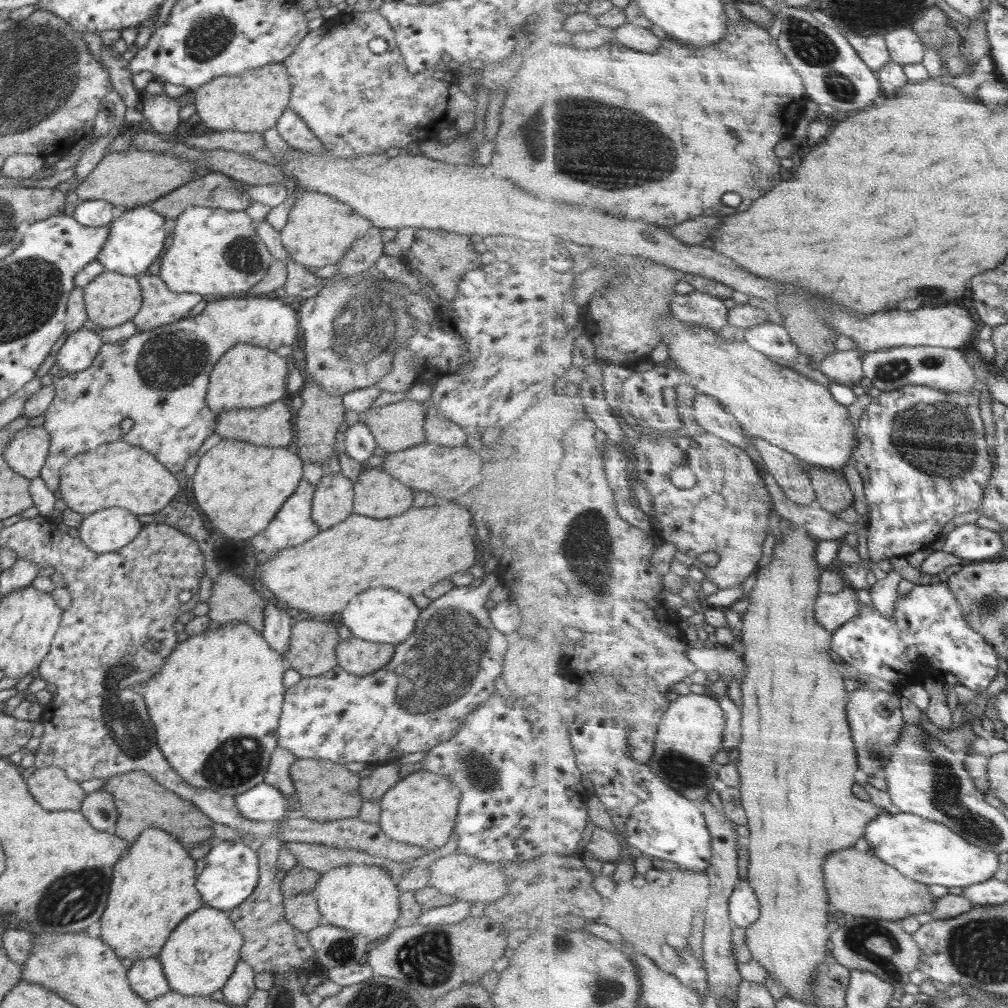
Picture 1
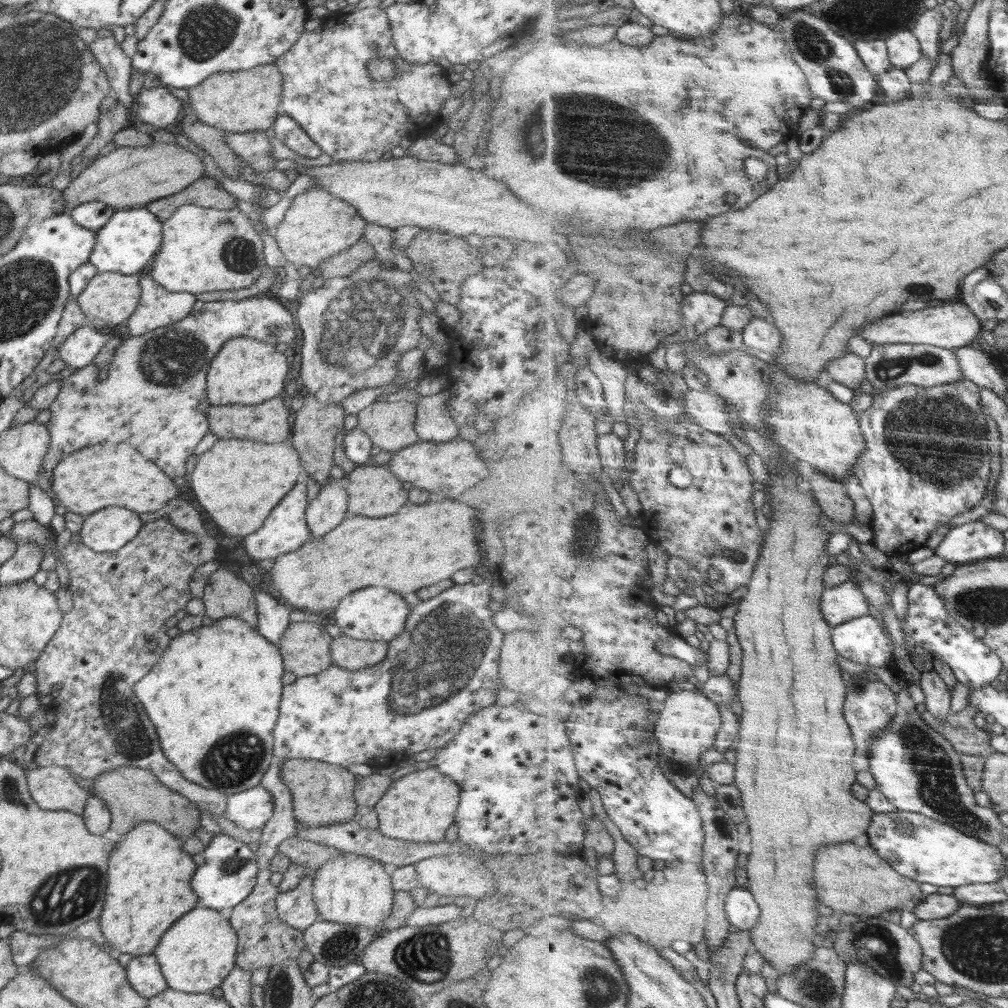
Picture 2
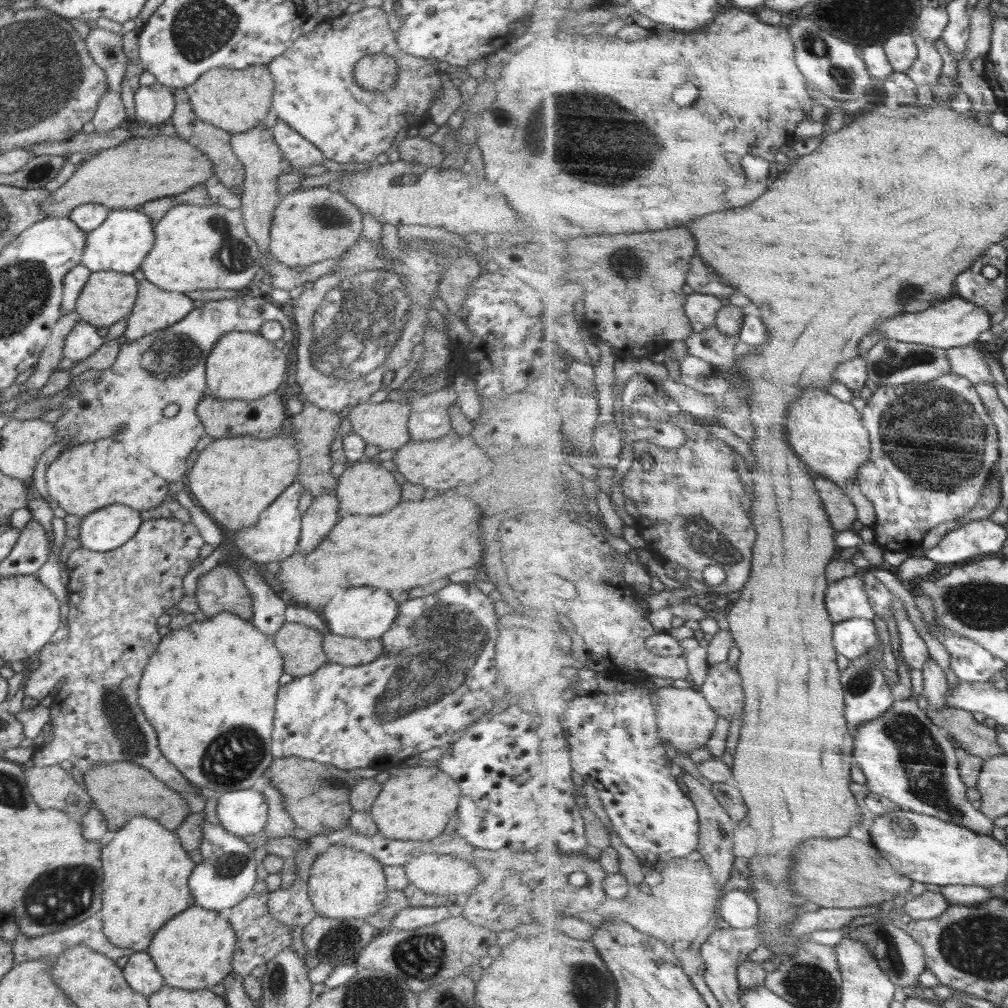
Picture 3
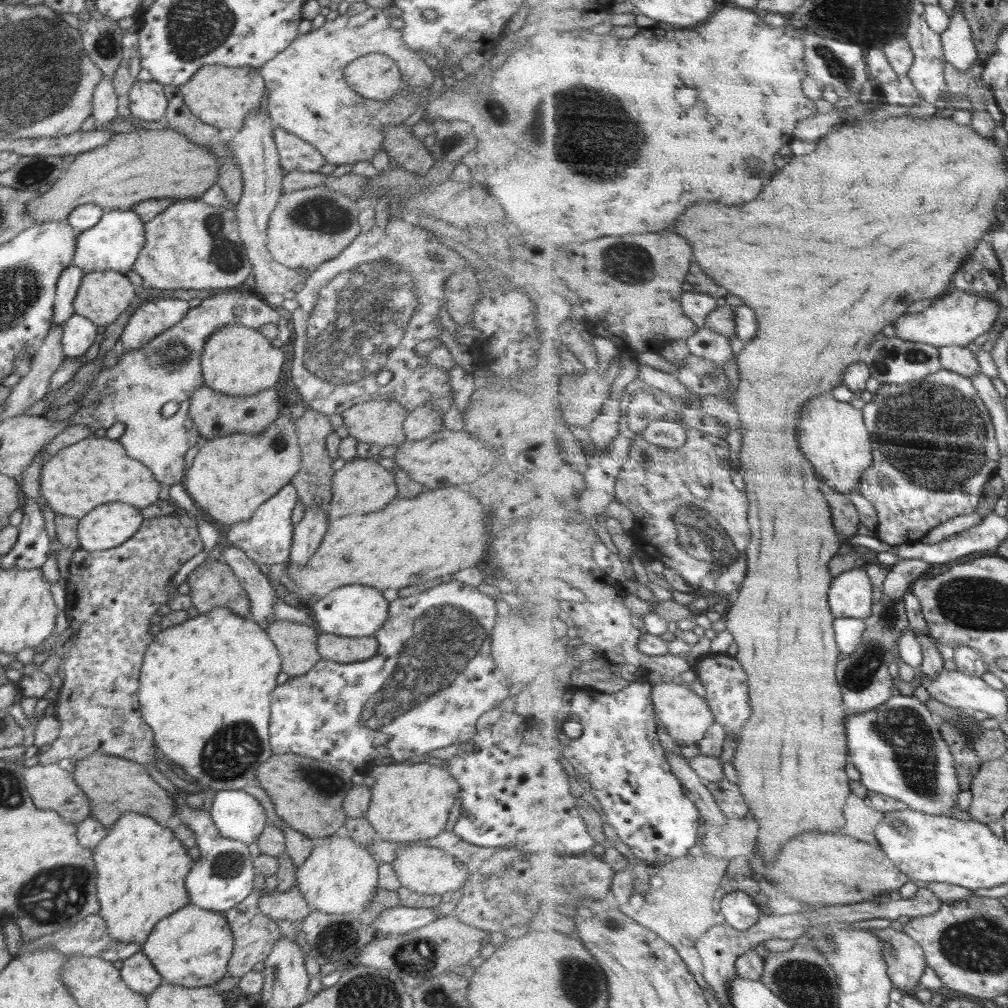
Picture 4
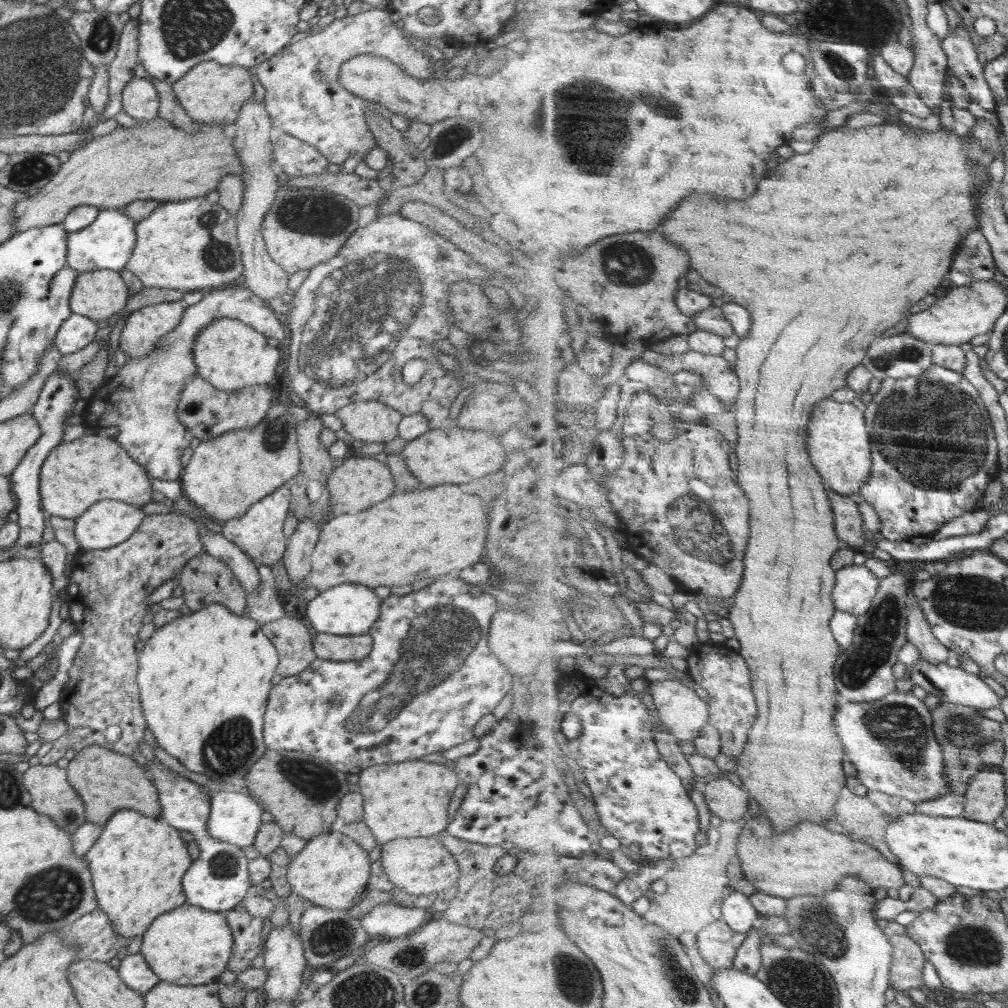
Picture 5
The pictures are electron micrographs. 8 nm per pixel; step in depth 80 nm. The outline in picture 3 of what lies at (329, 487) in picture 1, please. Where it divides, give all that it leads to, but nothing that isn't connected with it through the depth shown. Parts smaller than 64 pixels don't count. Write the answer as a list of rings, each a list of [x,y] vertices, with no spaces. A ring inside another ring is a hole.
[[[335,490],[314,498],[306,513],[301,516],[297,550],[301,550],[303,554],[314,550],[340,519],[339,510],[340,501]]]

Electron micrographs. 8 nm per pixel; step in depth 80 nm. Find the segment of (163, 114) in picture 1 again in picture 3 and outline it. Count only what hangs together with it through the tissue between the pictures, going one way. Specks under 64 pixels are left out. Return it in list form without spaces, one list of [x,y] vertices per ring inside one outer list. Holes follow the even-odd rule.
[[[160,82],[150,86],[140,85],[133,97],[135,115],[141,123],[162,125],[175,109],[171,89]]]

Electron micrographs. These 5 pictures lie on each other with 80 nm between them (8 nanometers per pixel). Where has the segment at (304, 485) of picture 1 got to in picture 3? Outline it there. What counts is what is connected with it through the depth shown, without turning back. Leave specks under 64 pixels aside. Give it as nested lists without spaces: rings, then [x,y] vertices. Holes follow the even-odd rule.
[[[295,480],[281,496],[278,496],[270,507],[262,511],[259,516],[259,521],[251,527],[236,531],[232,538],[224,539],[224,541],[217,545],[216,548],[210,553],[195,569],[186,573],[183,578],[183,589],[185,595],[194,596],[197,587],[197,580],[205,572],[214,568],[219,564],[221,558],[228,552],[230,545],[240,548],[248,559],[259,566],[265,566],[269,562],[282,562],[285,558],[292,556],[297,550],[297,544],[300,540],[300,527],[301,516],[298,511],[300,497],[305,492],[305,487],[301,482]]]

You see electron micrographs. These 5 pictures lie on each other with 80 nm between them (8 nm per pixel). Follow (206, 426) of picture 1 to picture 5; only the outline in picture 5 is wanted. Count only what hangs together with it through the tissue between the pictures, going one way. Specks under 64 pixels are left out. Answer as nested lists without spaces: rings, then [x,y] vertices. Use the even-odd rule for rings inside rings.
[[[224,285],[207,290],[203,298],[194,305],[185,305],[180,324],[162,337],[157,347],[142,359],[130,359],[122,368],[107,374],[88,400],[88,414],[84,424],[118,427],[116,441],[138,464],[141,464],[150,477],[177,481],[183,473],[180,457],[190,446],[194,435],[180,423],[177,415],[180,394],[186,381],[198,376],[194,363],[193,344],[197,334],[209,322],[221,318],[239,320],[267,337],[282,341],[286,332],[280,319],[260,297],[250,289]]]

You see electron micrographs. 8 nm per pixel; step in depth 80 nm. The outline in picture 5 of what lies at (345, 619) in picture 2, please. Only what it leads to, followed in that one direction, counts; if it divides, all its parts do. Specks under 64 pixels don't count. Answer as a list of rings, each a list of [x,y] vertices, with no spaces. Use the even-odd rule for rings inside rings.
[[[344,583],[323,590],[307,603],[307,622],[318,633],[335,634],[342,637],[366,634],[380,616],[381,599],[374,589],[358,584]]]

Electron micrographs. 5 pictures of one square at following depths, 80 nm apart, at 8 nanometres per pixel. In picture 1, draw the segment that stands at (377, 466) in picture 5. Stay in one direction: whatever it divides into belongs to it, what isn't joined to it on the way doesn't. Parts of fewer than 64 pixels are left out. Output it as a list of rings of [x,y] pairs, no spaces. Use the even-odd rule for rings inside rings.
[[[366,467],[353,482],[353,512],[370,518],[390,518],[412,508],[414,492],[378,467]]]

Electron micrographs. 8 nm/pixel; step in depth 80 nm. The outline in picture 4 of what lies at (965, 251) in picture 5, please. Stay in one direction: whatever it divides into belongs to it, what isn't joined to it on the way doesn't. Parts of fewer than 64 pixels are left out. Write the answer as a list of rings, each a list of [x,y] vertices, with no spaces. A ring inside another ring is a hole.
[[[982,239],[955,276],[954,284],[958,289],[992,298],[996,296],[1004,281],[1004,269],[995,244]]]

